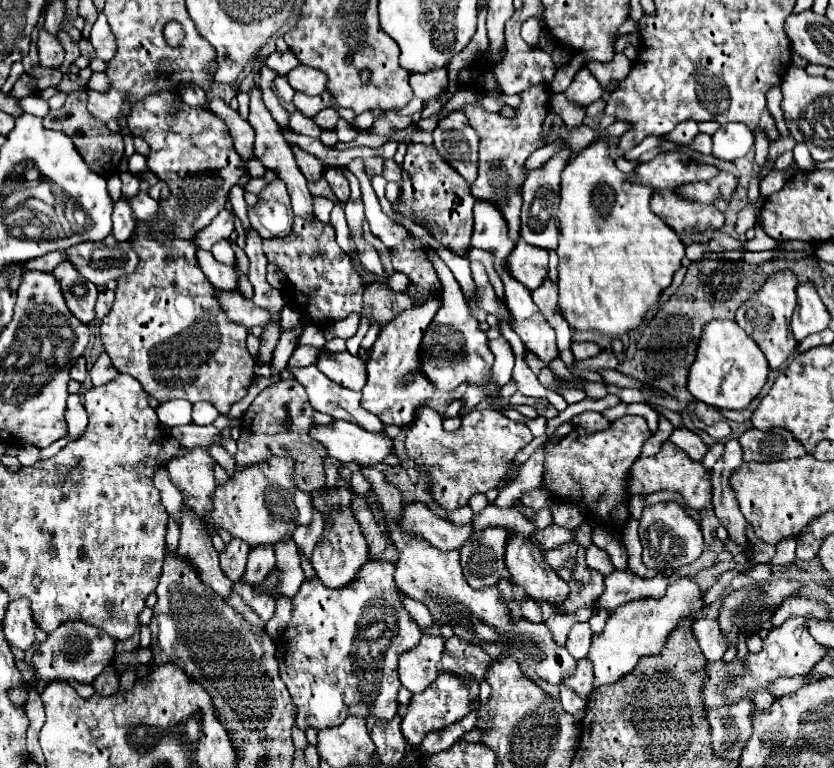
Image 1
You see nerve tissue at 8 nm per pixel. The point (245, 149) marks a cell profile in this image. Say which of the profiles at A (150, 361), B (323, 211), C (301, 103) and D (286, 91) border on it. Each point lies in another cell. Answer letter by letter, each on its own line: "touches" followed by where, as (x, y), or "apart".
A: touches (229, 133)
B: apart
C: apart
D: apart

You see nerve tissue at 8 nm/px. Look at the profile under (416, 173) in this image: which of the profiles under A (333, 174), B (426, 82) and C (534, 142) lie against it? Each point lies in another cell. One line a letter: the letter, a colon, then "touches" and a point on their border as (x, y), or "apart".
A: apart
B: apart
C: touches (470, 193)

